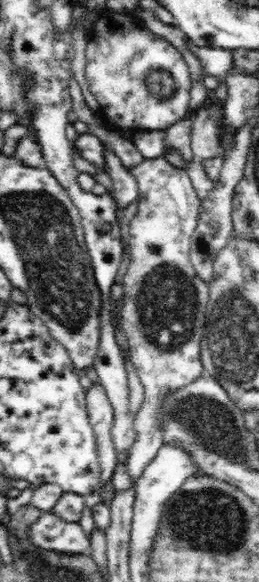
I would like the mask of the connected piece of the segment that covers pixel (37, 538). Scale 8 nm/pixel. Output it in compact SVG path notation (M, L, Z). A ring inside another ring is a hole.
M42 512L26 531L31 541L45 551L64 555L90 555L89 535L79 523L62 521L55 514Z

